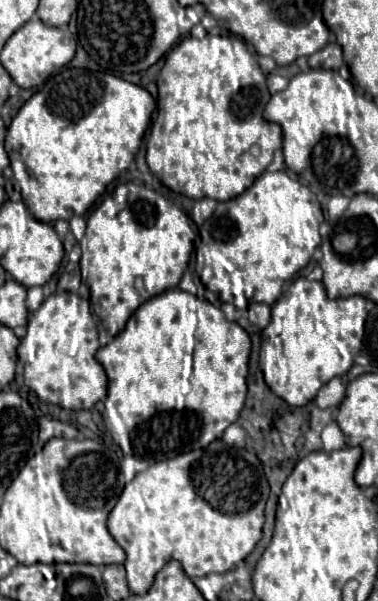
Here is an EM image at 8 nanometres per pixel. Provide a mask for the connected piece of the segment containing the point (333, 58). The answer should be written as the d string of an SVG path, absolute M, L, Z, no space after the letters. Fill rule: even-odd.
M329 43L327 47L323 47L321 51L317 51L309 57L311 69L327 67L330 70L338 70L341 65L343 65L343 57L341 57L341 47L337 43Z

